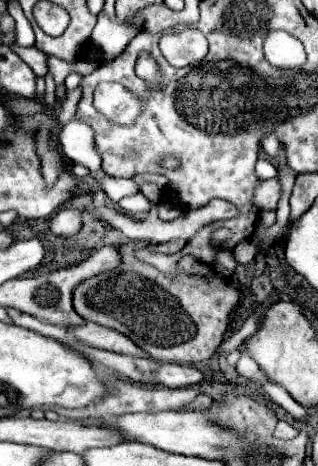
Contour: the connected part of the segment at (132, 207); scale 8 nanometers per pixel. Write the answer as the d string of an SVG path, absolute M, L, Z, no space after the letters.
M138 191L138 193L134 193L134 195L128 195L128 197L120 199L118 205L120 205L126 213L146 213L154 203L148 201L148 199Z

